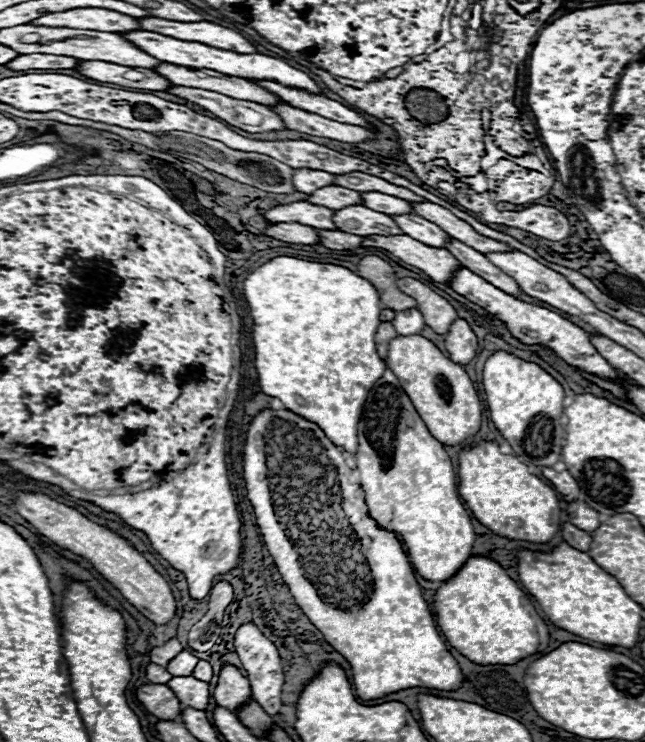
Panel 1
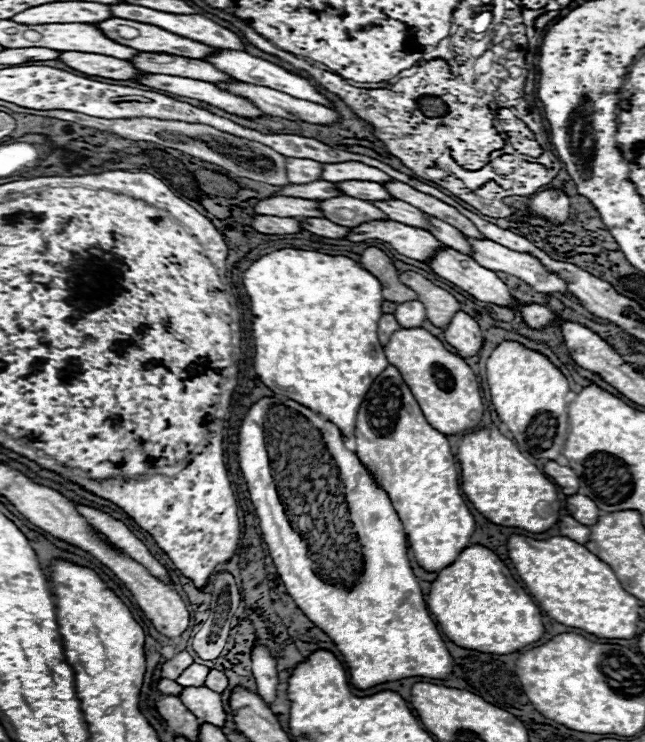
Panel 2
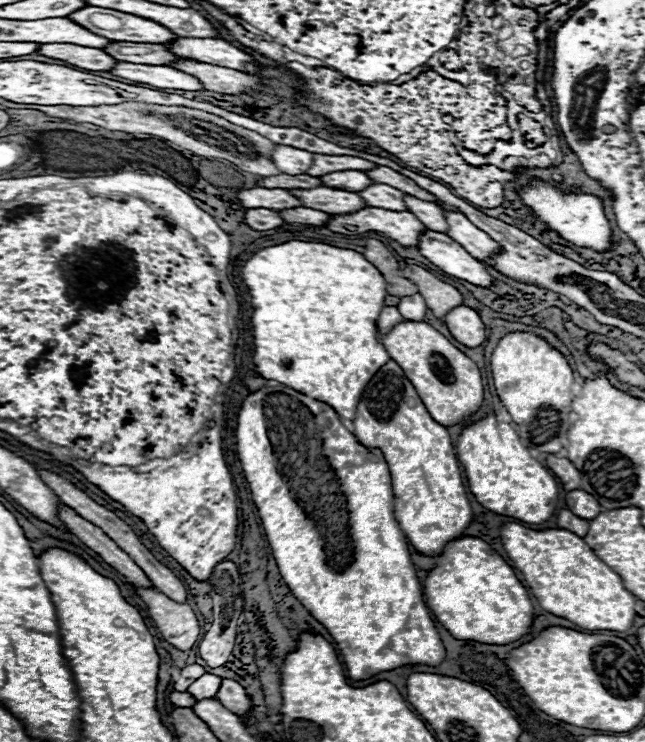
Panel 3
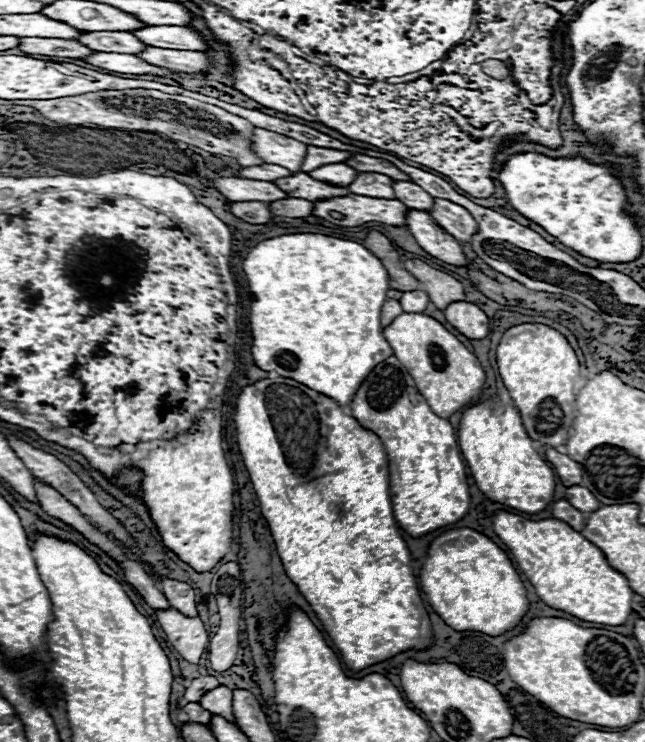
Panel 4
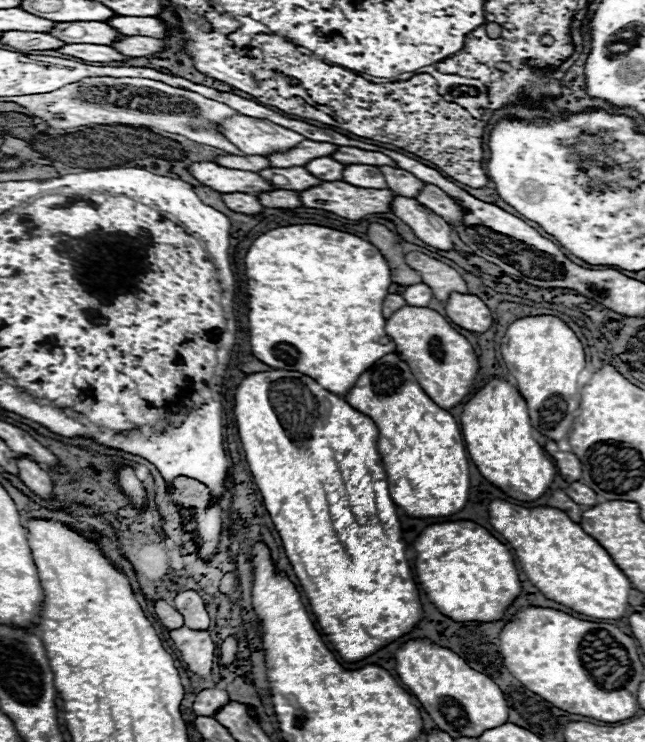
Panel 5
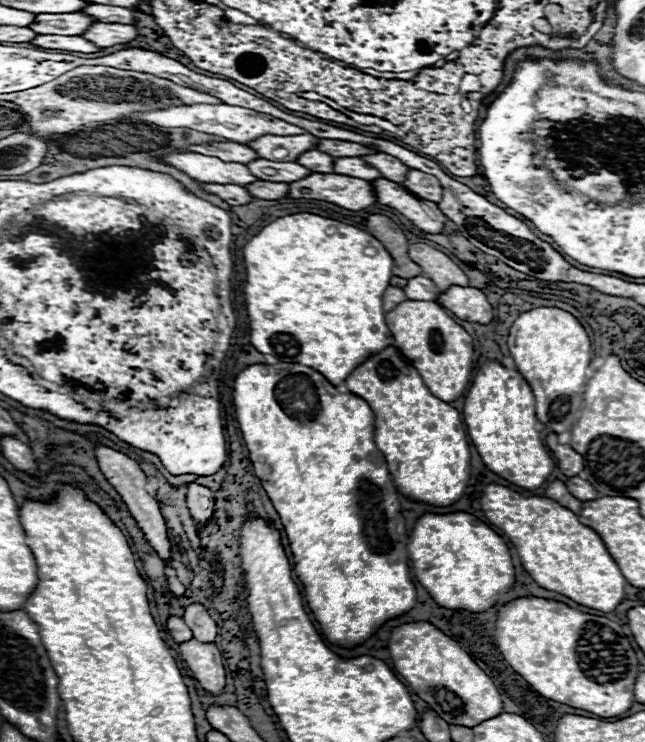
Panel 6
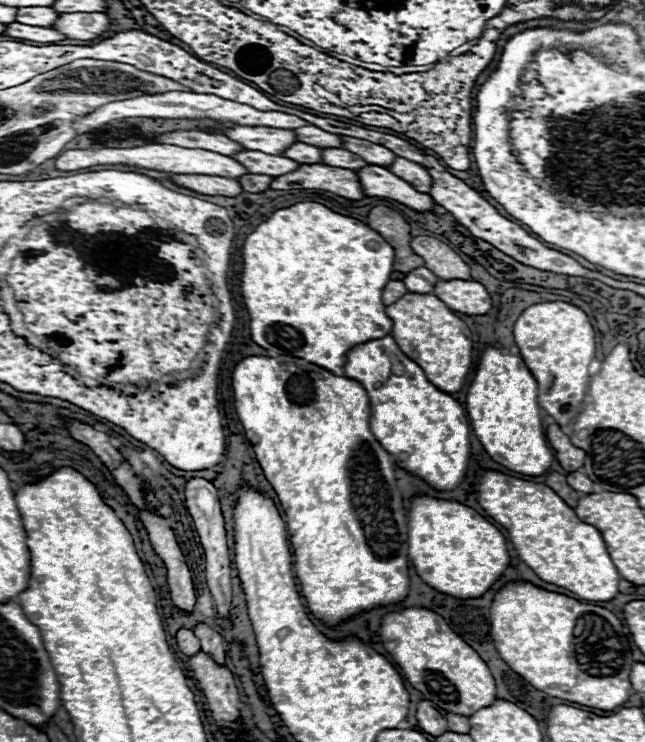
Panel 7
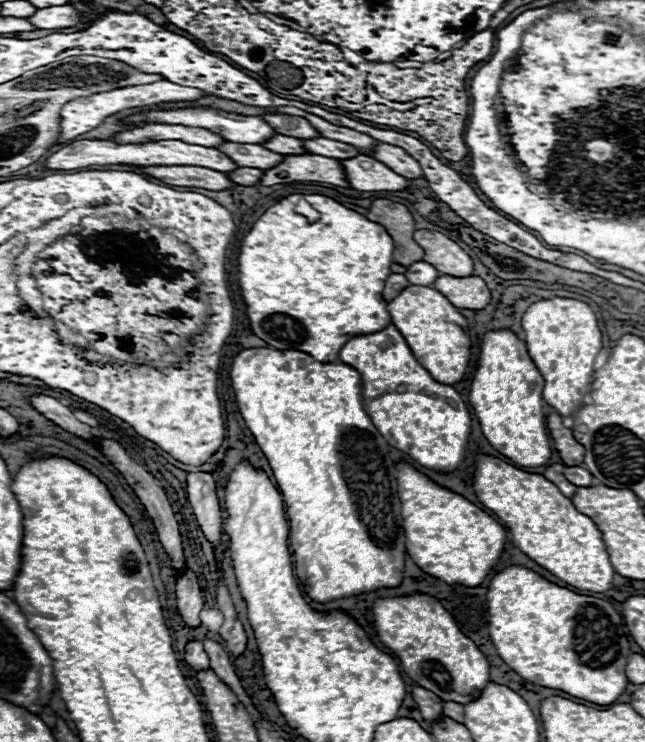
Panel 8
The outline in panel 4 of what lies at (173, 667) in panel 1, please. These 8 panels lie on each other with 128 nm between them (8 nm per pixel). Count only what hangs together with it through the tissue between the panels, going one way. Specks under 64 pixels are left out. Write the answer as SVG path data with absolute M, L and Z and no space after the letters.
M220 686L220 688L212 690L212 692L208 692L202 698L200 704L208 712L212 712L216 716L226 716L226 720L232 720L232 724L238 726L236 718L234 718L234 712L232 712L232 690L228 690L226 686Z

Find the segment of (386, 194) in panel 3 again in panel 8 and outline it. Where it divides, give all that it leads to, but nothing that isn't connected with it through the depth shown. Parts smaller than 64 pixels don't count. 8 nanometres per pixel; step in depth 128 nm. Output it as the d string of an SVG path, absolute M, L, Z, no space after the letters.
M318 136L314 140L302 140L302 144L306 144L306 150L312 154L320 154L320 156L330 156L334 160L342 160L342 158L352 158L358 154L356 148L350 148L350 144L342 144L336 140L326 140L324 136Z

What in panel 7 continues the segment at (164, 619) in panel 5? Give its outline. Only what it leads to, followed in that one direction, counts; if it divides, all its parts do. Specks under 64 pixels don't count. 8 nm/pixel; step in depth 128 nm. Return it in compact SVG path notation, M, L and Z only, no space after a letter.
M186 628L178 630L176 640L178 640L178 648L180 648L180 652L186 654L186 656L194 656L194 652L200 650L200 640L194 636L192 630L186 630Z

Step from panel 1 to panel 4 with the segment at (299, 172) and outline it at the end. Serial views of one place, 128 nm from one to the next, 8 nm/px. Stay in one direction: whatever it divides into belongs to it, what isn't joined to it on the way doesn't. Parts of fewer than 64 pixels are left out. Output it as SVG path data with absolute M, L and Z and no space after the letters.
M254 128L252 148L262 162L284 166L290 172L300 170L300 164L306 156L306 144L276 132L266 132L264 128Z

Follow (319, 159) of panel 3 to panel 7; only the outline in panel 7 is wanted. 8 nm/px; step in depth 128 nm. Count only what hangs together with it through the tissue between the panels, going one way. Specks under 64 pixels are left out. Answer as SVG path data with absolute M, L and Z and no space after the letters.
M230 126L230 128L224 128L222 134L226 134L230 140L238 142L246 150L260 150L260 152L266 152L266 154L282 154L290 144L296 142L292 130L282 132L280 128L242 128L242 126Z

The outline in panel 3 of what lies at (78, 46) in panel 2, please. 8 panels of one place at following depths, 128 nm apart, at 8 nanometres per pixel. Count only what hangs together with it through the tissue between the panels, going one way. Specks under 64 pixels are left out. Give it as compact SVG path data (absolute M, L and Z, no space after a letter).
M44 18L34 24L34 42L36 44L80 44L90 48L104 48L108 40L102 40L102 36L94 36L92 32L86 32L86 28L74 24L68 18Z

